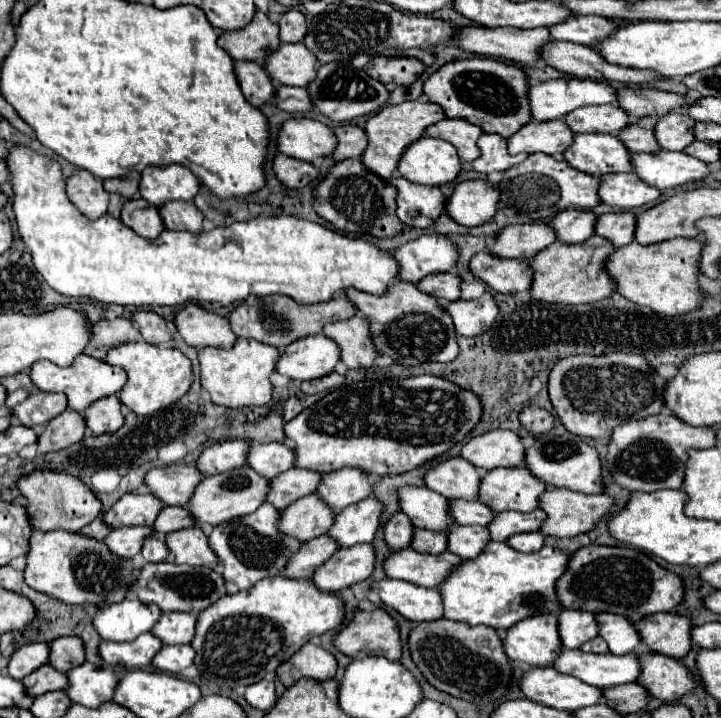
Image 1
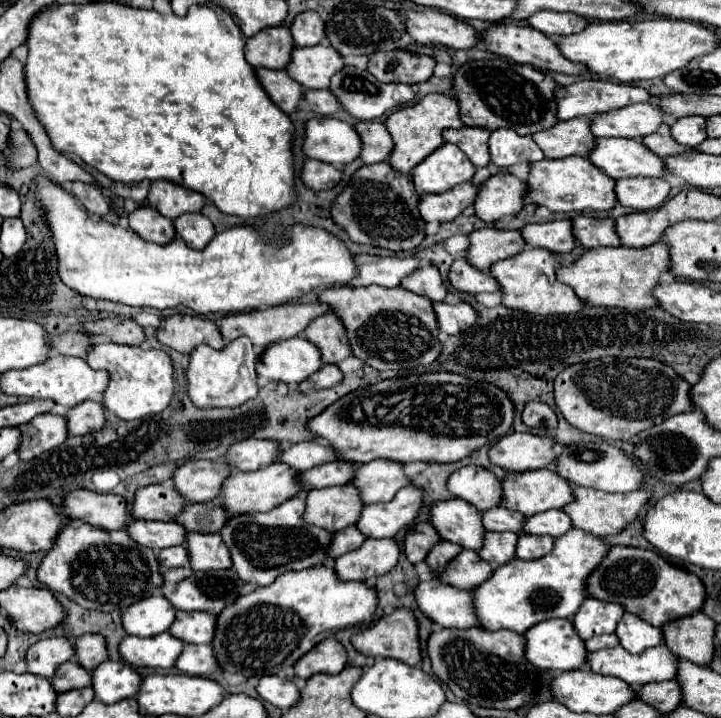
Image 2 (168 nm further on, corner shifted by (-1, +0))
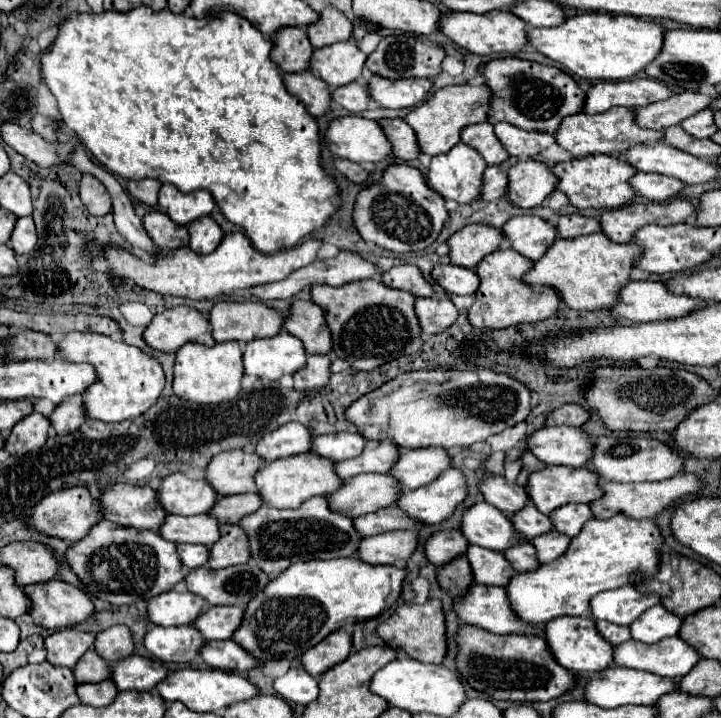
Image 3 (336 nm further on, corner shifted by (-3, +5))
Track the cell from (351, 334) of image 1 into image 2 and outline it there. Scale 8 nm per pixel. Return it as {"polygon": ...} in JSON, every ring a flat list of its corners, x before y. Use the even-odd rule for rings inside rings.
{"polygon":[[331,311,313,319,305,327,305,339,319,347,323,363,339,363,345,357,351,357,347,335,343,335,343,323,339,323]]}

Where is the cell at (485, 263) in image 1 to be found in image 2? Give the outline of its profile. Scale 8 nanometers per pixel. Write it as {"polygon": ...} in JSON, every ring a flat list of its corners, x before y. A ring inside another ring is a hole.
{"polygon":[[465,259,461,261,455,261,451,265,451,271,449,271,449,283,461,291,461,293,493,293,493,291,499,291,499,283,495,283,495,279,491,279,491,275,485,275,481,273,479,269,471,267]]}

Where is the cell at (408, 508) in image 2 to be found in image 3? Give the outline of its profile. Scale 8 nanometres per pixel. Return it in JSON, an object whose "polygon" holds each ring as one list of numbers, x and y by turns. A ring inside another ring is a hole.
{"polygon":[[449,468,429,486,403,492,393,506,421,524,437,524,451,516,455,506,465,498,465,478,459,470]]}

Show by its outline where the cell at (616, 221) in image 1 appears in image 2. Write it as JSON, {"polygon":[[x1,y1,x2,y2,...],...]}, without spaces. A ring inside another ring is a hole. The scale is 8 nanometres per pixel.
{"polygon":[[575,215,571,219,573,225,573,237,575,243,581,247,617,247,621,245,617,233,615,233,615,221,613,219,595,219,585,215]]}

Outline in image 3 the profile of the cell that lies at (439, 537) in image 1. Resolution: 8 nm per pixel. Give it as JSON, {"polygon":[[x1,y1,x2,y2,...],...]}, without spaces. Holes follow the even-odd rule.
{"polygon":[[467,556,453,558,453,562,447,562,445,566,439,566,437,582,449,594,463,594,461,590,465,590,469,584,473,584,471,566,467,562]]}

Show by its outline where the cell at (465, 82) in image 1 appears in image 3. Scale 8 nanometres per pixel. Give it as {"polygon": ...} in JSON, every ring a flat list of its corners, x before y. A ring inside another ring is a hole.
{"polygon":[[495,58,487,64,479,66,479,76,485,78,485,84,491,90,491,104,489,104,489,112,487,112,487,122,495,124,495,122,509,122,513,126,519,126,523,130,539,130,539,132,549,132,555,134,557,126,561,124,561,120,565,116,577,114,583,108,583,98,585,92,575,84,575,80,565,74,559,68,553,66,543,66,537,62,527,62,527,60,519,60,519,58]]}

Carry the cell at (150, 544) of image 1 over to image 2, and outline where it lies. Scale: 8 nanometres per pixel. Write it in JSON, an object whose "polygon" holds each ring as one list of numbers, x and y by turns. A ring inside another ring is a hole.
{"polygon":[[167,547,163,551,159,551,159,563,167,569,171,567,187,567,189,565,189,553,187,553,187,547]]}

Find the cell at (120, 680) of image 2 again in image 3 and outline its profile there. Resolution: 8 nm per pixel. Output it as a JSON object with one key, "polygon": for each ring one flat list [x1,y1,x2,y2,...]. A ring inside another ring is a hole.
{"polygon":[[137,654,123,658,111,670,111,680,117,686,117,690,151,692,157,686,157,682,161,682,165,676,167,668,159,660,143,658]]}

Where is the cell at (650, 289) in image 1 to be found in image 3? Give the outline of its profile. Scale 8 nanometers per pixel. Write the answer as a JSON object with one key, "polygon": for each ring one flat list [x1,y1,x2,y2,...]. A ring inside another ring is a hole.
{"polygon":[[603,232,571,240,557,238,545,256,523,276,523,282,557,288,563,302,573,310,601,310,617,302,617,290,631,280,631,270,637,258,641,258,641,246,635,242,615,244]]}

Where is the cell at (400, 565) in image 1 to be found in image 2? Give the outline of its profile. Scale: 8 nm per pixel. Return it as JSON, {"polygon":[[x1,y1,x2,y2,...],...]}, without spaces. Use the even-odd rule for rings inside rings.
{"polygon":[[463,549,457,559,453,559,449,563,449,567,445,567,439,577,445,583,451,583,455,587,463,587,467,591,479,587,483,581,487,581,487,577,491,577,493,567,483,561,477,551,467,551]]}

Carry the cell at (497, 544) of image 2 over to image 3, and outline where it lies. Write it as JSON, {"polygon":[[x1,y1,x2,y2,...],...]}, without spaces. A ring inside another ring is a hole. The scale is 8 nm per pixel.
{"polygon":[[521,542,521,546,513,546,513,550,505,550,503,556,513,566,515,572,529,572,539,566,535,558,535,548,531,542]]}

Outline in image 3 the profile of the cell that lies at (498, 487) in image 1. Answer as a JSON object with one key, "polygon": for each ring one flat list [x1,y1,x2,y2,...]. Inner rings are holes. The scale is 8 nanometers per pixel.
{"polygon":[[545,466,527,480,527,494,531,502,543,514,569,504,569,502,593,502,601,496,597,486,599,478,589,468,569,466]]}

